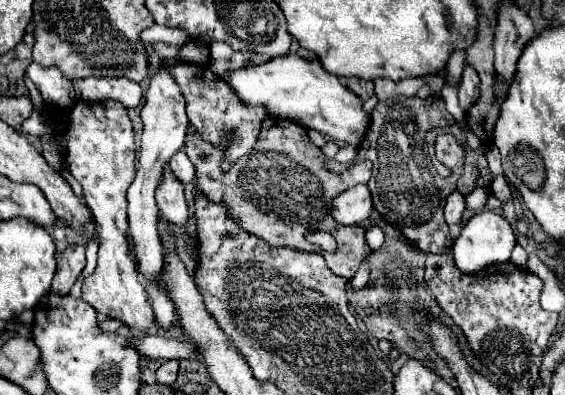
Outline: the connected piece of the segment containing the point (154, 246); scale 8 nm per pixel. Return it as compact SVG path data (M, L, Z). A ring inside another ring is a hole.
M162 61L158 69L154 71L150 79L150 87L146 93L146 105L142 107L142 121L144 121L144 131L142 131L142 145L140 145L140 165L136 171L136 179L128 189L128 223L130 223L130 233L134 239L134 249L140 265L140 275L144 279L144 287L152 299L152 309L156 313L156 323L164 329L170 329L174 323L174 307L172 301L168 301L166 293L162 287L158 287L158 271L162 269L162 241L158 235L158 205L156 205L156 187L160 185L162 173L170 157L184 147L184 137L188 129L188 119L184 111L184 97L180 93L180 87L170 75L170 63Z

